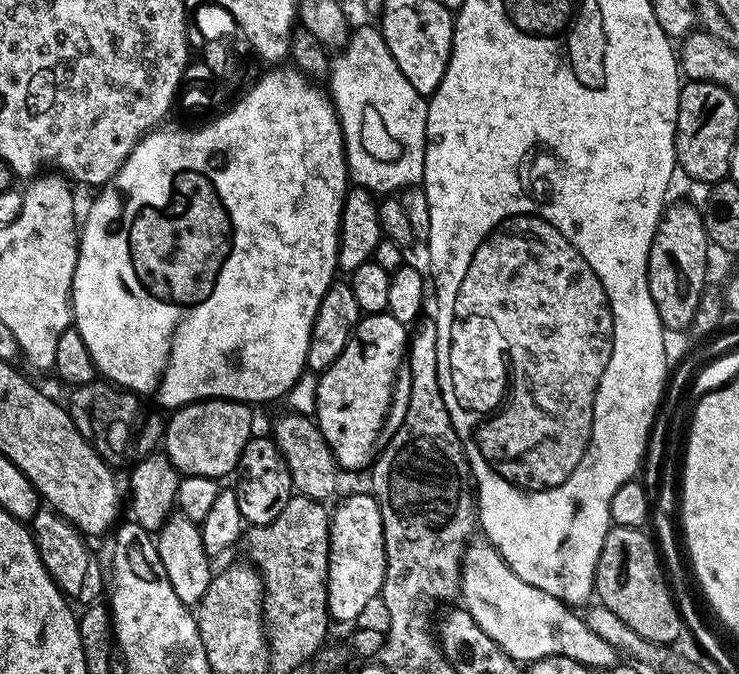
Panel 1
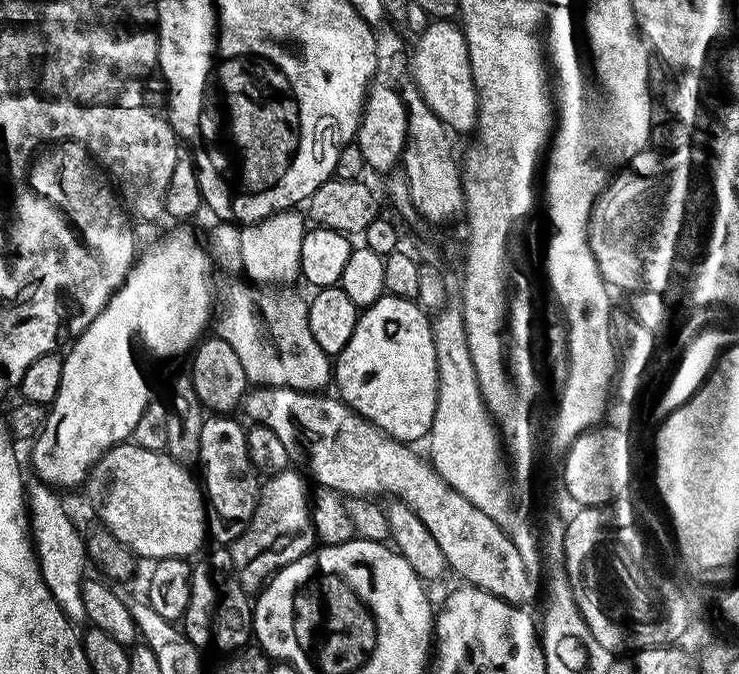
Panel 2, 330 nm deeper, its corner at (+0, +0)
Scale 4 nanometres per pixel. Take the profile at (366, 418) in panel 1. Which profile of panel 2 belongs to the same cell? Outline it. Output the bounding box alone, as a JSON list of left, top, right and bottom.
[334,294,438,442]

